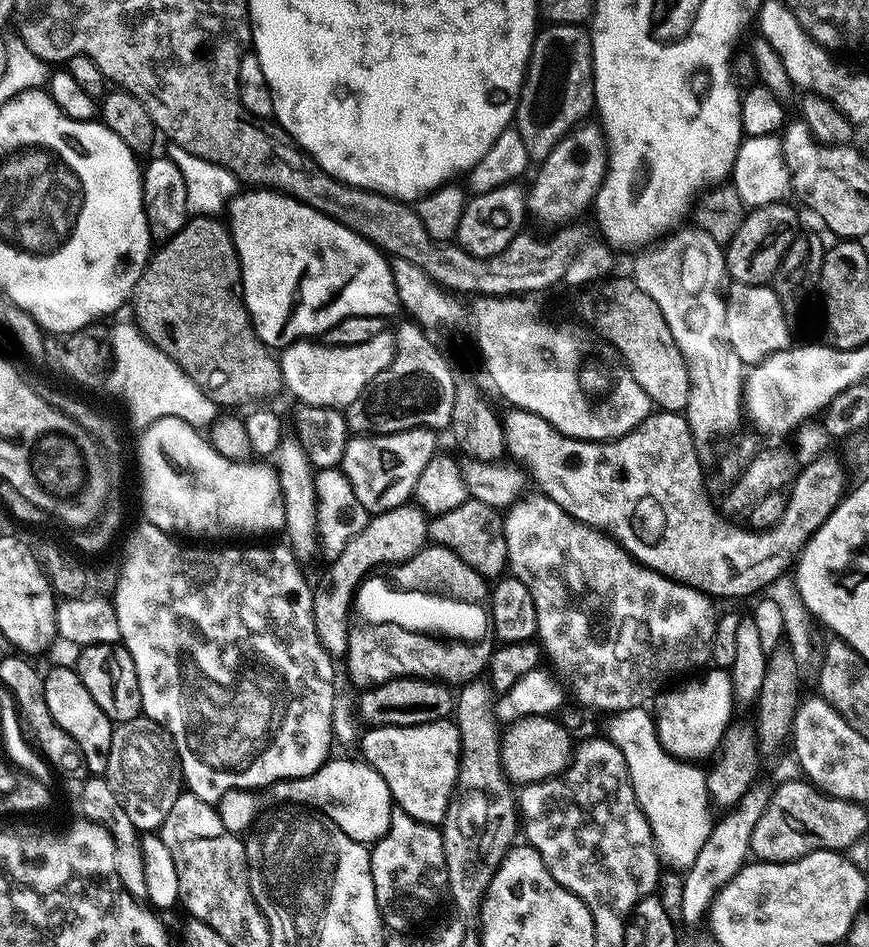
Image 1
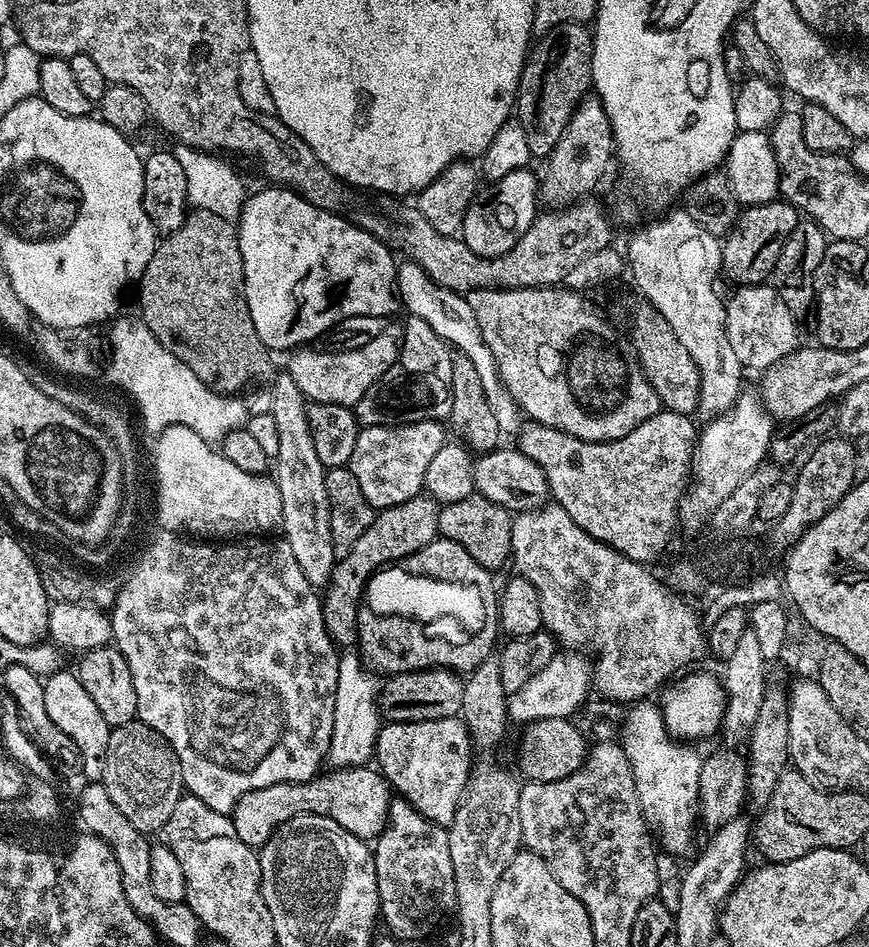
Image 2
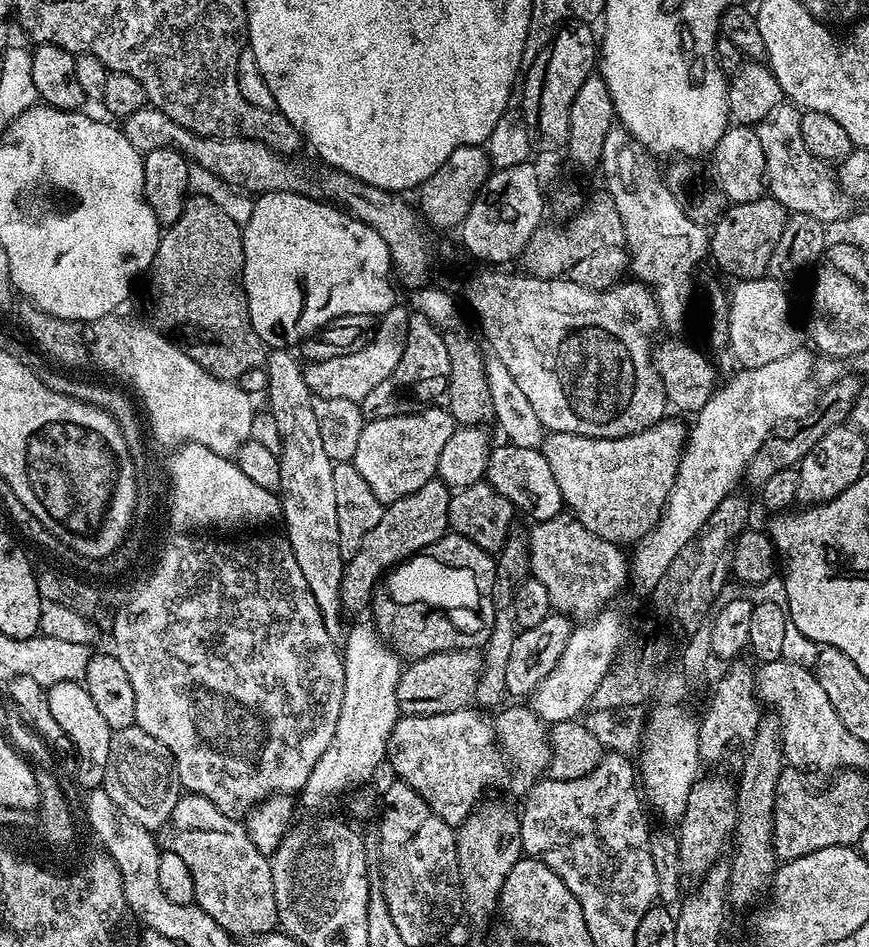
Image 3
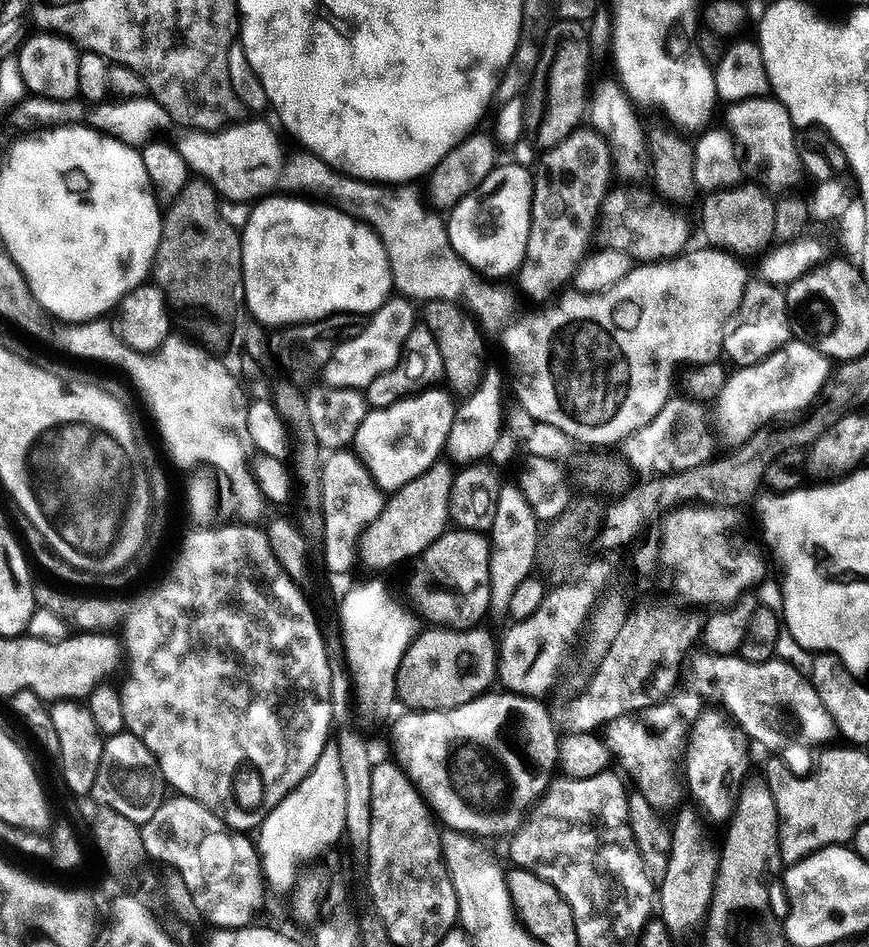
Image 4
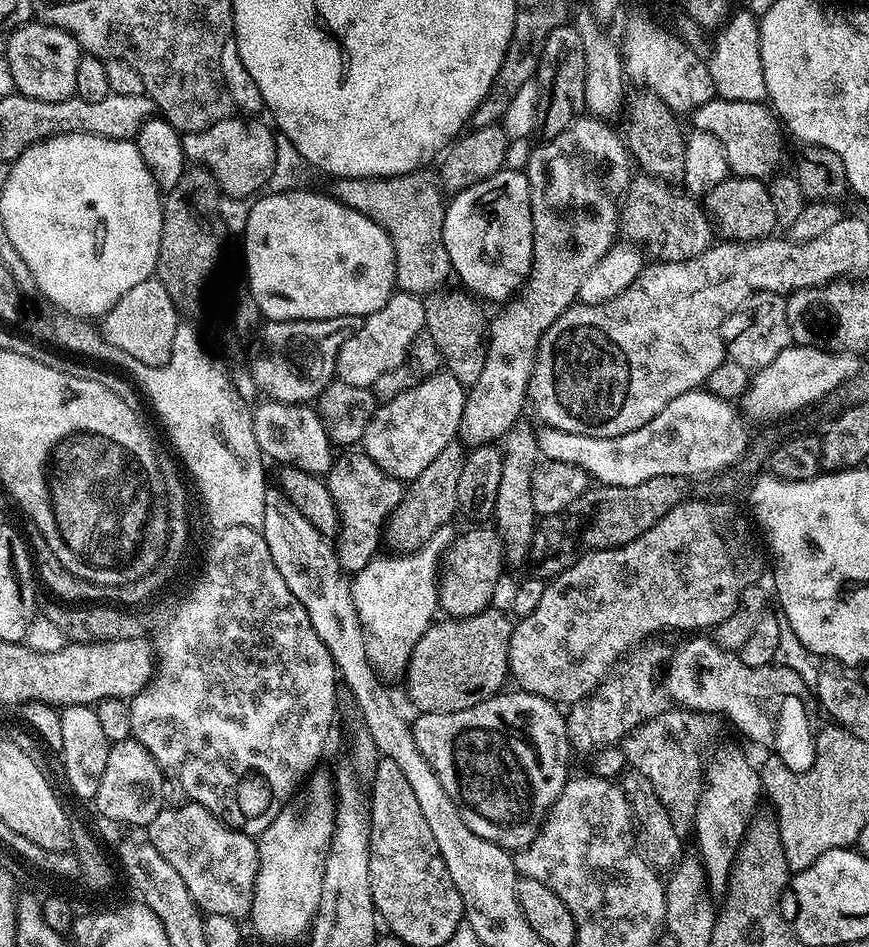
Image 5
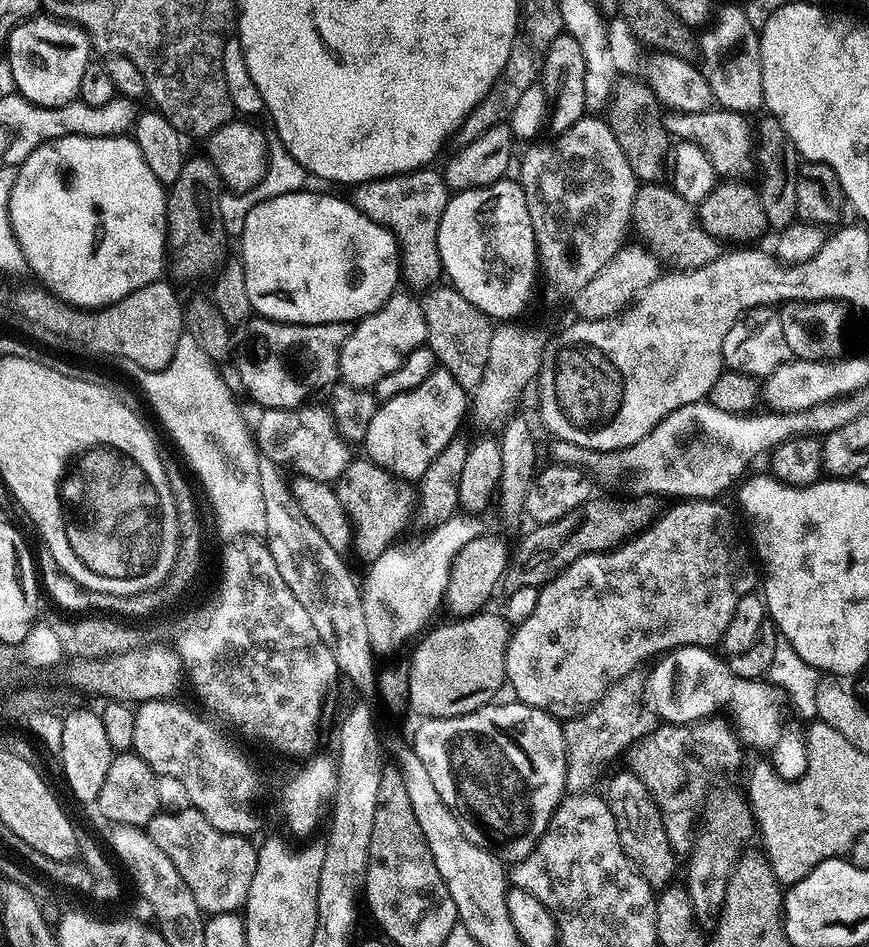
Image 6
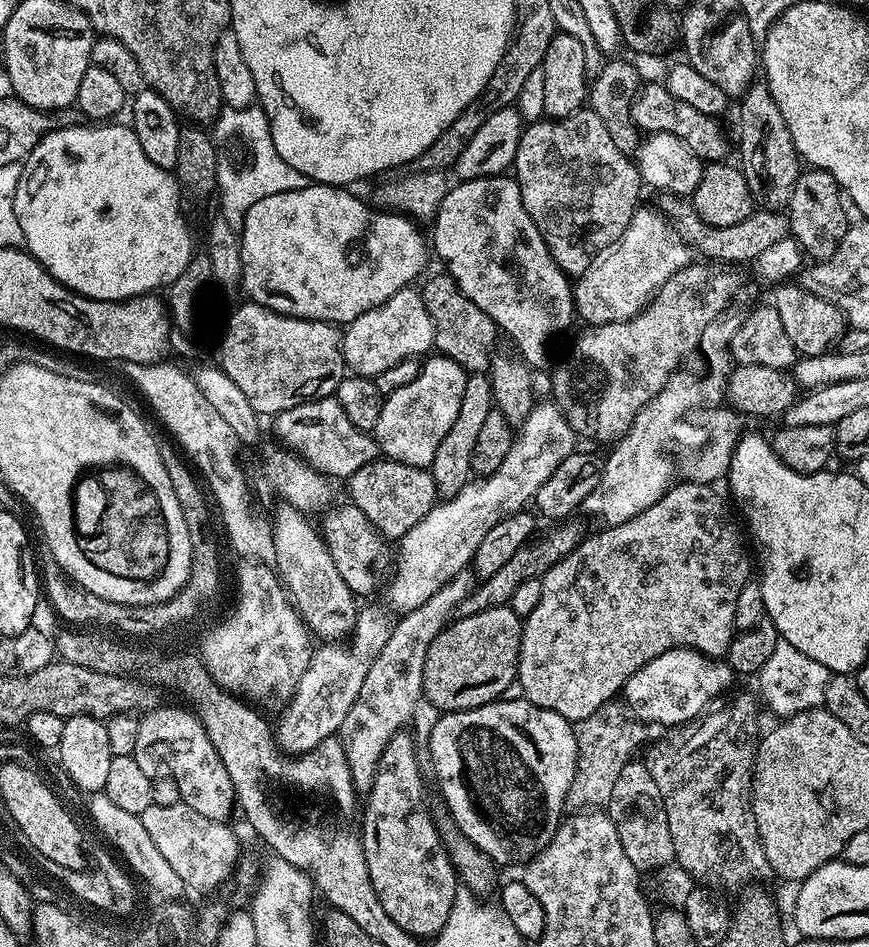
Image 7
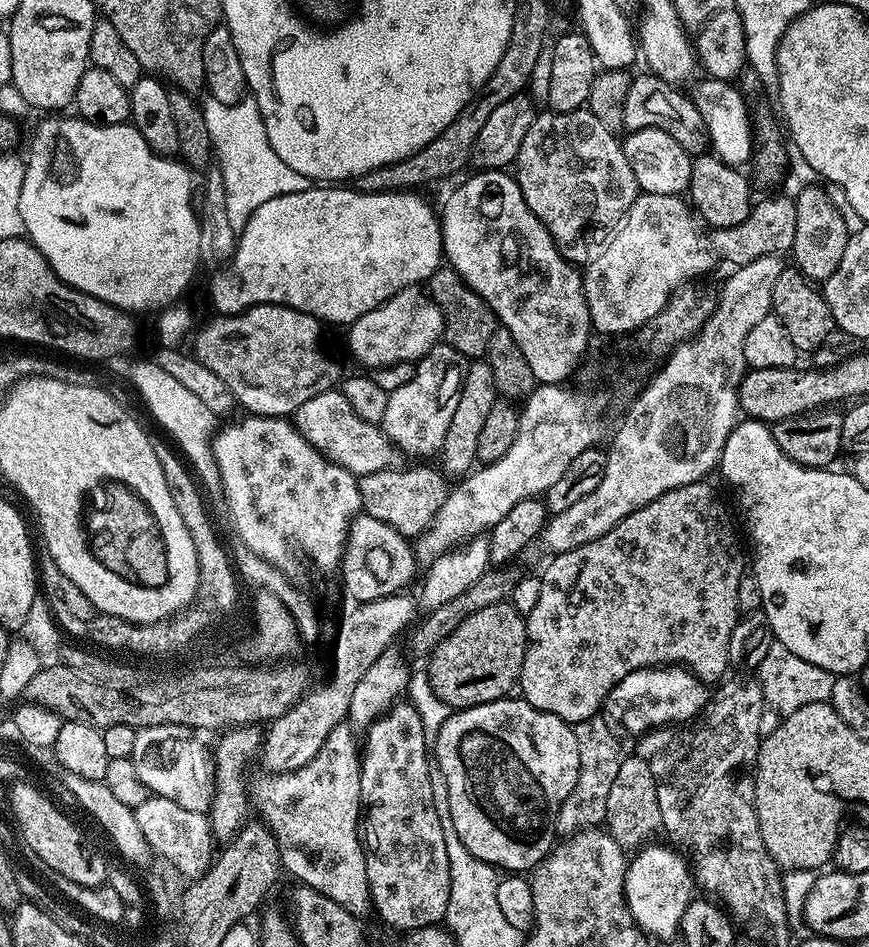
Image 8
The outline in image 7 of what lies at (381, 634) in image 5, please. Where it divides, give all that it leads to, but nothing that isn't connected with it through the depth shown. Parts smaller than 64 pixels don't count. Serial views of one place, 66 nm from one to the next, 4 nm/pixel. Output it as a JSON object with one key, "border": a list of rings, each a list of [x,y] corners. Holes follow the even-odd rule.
{"border":[[[555,402],[548,404],[537,403],[532,413],[524,420],[524,425],[518,430],[518,435],[513,439],[510,446],[510,454],[506,454],[506,462],[498,470],[494,470],[483,478],[470,482],[458,494],[450,500],[437,503],[435,508],[429,510],[426,518],[414,526],[414,530],[406,530],[404,537],[398,541],[398,555],[394,560],[394,575],[387,585],[388,600],[397,608],[397,613],[405,614],[412,612],[424,602],[430,602],[446,582],[450,582],[459,572],[465,571],[471,565],[472,559],[476,557],[478,546],[498,522],[505,520],[507,516],[521,511],[524,504],[535,497],[537,490],[558,470],[558,466],[571,452],[577,451],[578,433],[566,422],[566,418],[560,413],[560,408]]]}

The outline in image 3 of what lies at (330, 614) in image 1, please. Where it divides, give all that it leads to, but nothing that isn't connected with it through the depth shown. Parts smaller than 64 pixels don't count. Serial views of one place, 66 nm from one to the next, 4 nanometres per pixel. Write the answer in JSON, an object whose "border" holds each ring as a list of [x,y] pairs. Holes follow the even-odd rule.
{"border":[[[438,478],[426,482],[414,494],[406,494],[406,498],[396,500],[385,507],[382,518],[378,518],[378,526],[362,538],[358,550],[347,557],[341,580],[341,606],[345,613],[360,612],[372,603],[372,593],[381,583],[382,577],[389,570],[405,560],[423,553],[438,538],[449,531],[448,507],[450,506],[450,489]]]}

